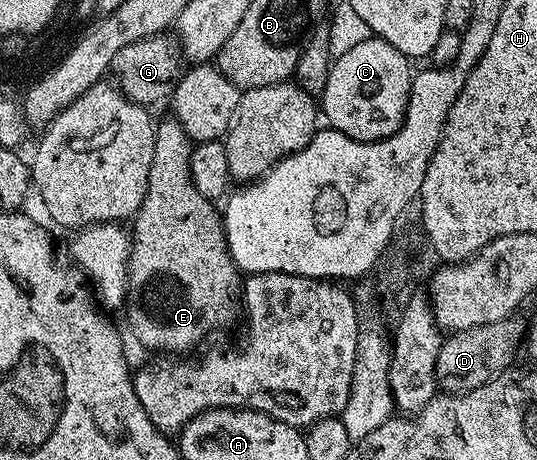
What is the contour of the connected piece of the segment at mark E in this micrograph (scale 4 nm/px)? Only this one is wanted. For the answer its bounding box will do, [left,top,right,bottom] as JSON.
[123,117,243,353]

